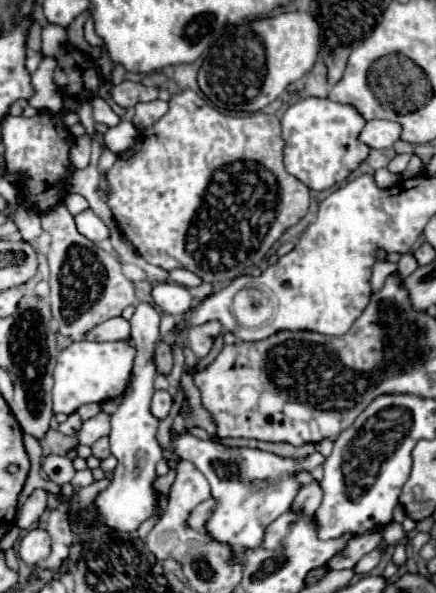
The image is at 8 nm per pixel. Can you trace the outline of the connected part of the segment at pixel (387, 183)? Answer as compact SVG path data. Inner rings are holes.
M377 169L375 171L375 181L377 181L377 185L381 185L381 187L393 187L395 183L399 183L401 181L401 175L395 175L395 173L391 173L389 169Z

